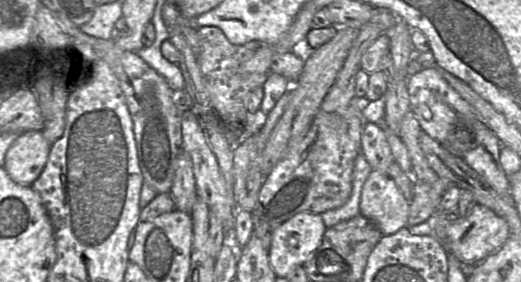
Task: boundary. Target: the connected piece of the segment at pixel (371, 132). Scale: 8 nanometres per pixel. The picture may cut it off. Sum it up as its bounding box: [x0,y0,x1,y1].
[361,122,395,173]

